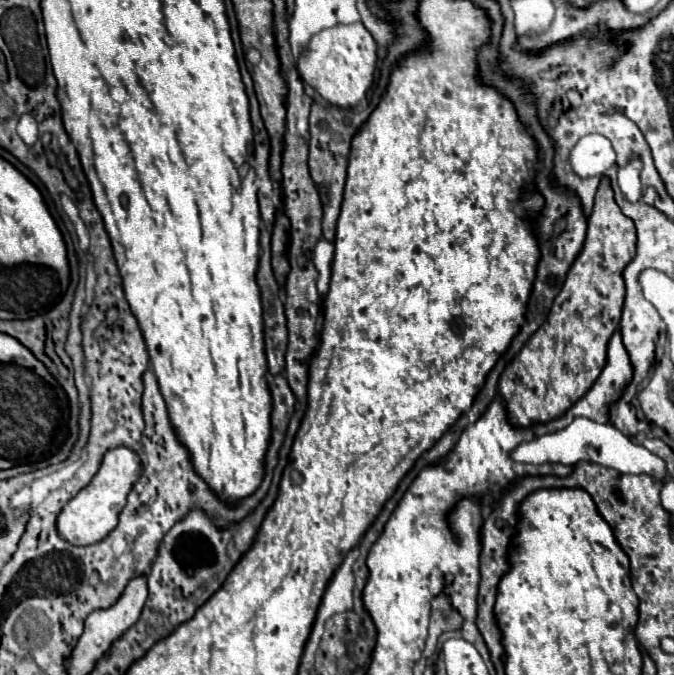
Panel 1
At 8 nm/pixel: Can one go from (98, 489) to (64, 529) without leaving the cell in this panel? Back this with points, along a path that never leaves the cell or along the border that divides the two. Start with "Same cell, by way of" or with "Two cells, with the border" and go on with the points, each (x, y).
Same cell, by way of (72, 518)

